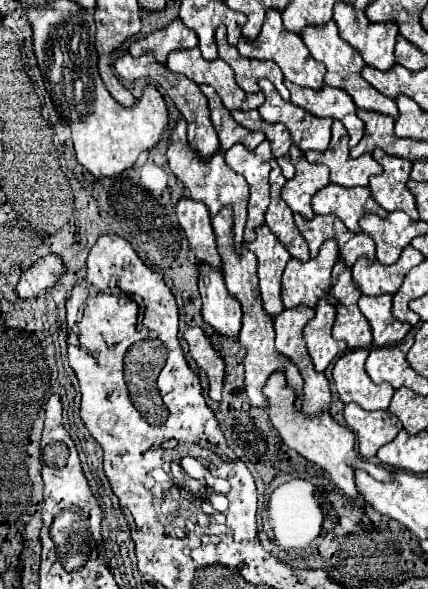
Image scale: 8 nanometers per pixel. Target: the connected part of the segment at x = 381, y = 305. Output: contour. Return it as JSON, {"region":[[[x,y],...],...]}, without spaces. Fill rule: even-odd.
{"region":[[[362,295],[358,301],[358,307],[372,327],[376,347],[394,345],[400,339],[404,339],[406,333],[410,331],[408,323],[402,323],[392,317],[392,311],[390,311],[392,295],[378,295],[378,297]]]}

